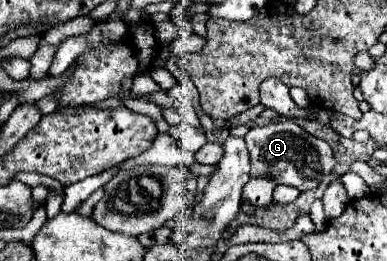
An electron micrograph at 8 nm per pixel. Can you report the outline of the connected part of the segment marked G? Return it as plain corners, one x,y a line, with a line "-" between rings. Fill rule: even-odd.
293,121
269,123
265,127
253,127
247,135
247,149
251,159
251,177
269,177
275,185
289,185
301,193
317,189
321,179
335,169
339,163
333,155
333,149
323,139
317,139
303,131

